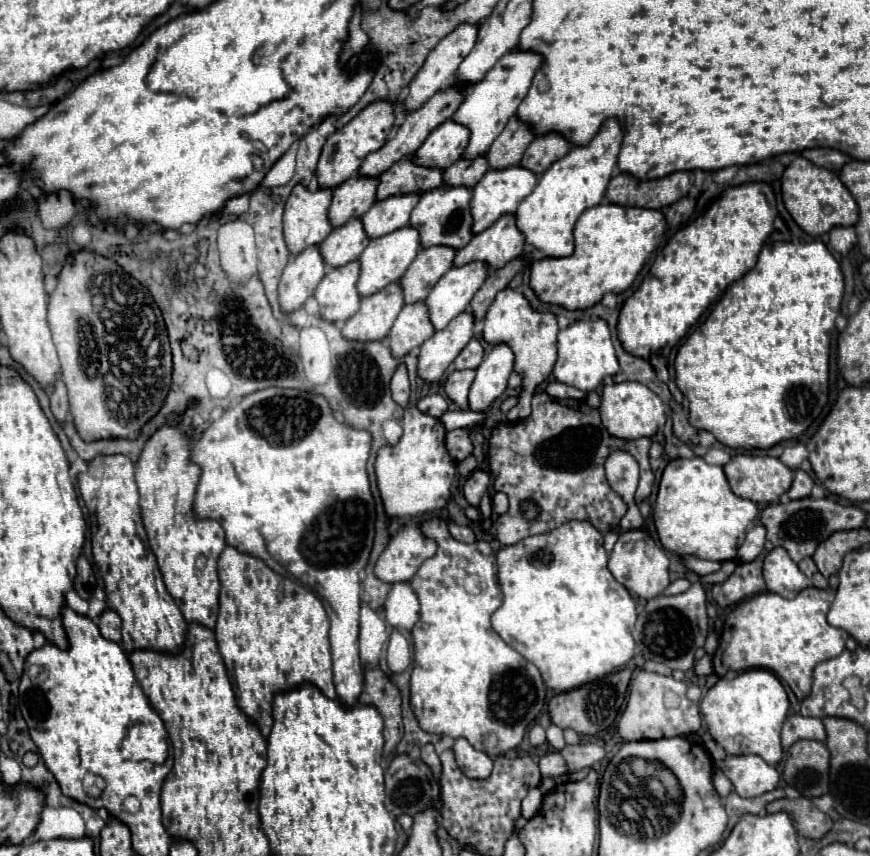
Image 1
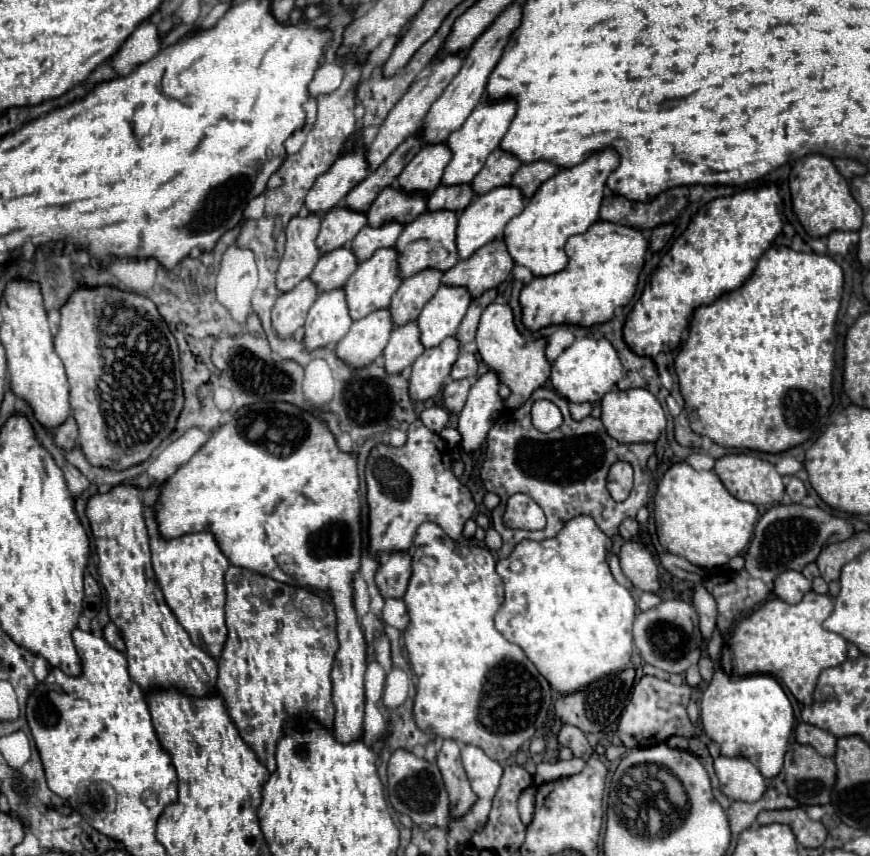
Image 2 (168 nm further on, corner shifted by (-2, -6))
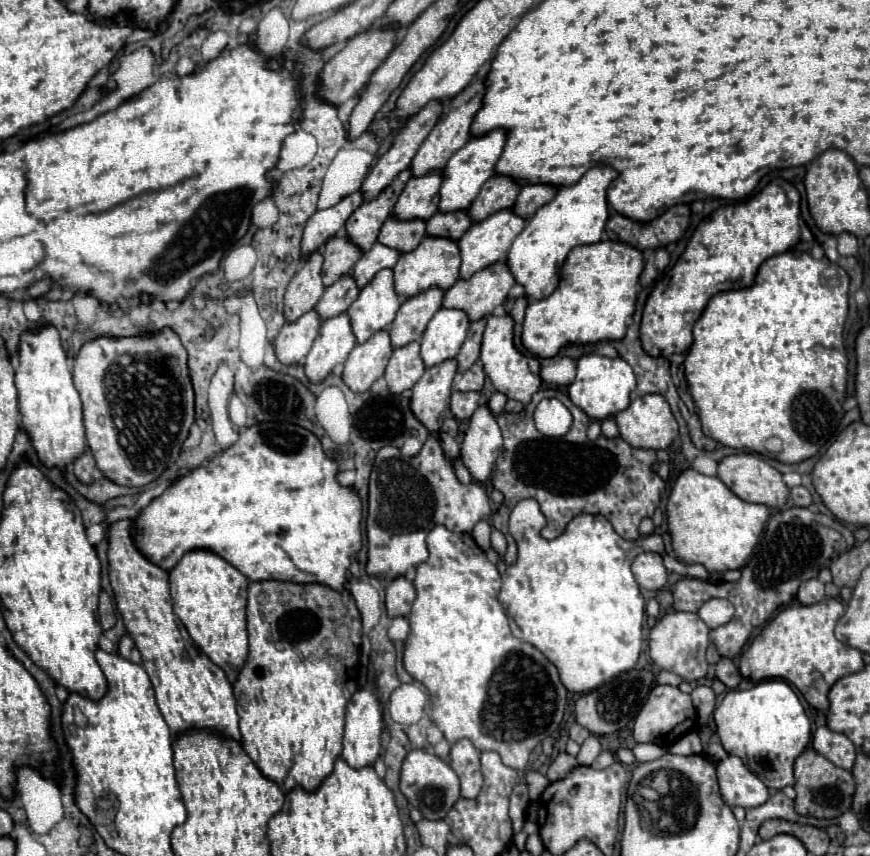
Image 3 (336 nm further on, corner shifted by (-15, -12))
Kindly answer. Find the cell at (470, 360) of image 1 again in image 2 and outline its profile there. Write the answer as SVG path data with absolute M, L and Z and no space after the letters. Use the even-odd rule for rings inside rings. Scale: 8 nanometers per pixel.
M462 354L456 360L450 376L460 380L460 378L474 378L476 374L478 374L478 358L476 358L476 354Z

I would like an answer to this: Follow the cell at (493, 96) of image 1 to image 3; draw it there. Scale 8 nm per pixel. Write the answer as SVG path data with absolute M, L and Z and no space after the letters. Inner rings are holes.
M493 130L485 136L471 138L459 152L451 156L447 166L441 170L443 182L439 190L439 212L455 212L455 208L469 208L471 200L479 194L479 188L493 176L493 166L497 164L503 146L505 146L505 130Z

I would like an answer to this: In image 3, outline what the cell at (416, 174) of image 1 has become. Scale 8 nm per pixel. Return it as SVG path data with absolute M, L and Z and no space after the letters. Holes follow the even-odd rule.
M389 216L379 232L377 242L391 244L391 248L399 248L399 254L403 254L403 252L411 252L411 248L417 248L419 240L423 240L423 236L425 236L423 220L401 222L401 220L395 220L393 216Z

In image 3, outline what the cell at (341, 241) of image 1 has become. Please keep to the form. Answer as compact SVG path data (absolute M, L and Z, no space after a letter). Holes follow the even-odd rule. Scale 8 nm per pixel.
M343 276L333 286L325 288L325 294L321 296L321 300L315 306L315 312L321 320L335 318L347 312L347 308L357 300L357 296L359 296L359 288L355 280L349 276Z

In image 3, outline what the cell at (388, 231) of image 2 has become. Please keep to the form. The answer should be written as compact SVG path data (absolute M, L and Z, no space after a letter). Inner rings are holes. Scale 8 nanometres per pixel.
M379 242L373 244L373 248L369 252L365 252L359 258L359 262L355 264L355 268L353 268L353 276L355 276L355 282L359 284L359 288L363 288L365 284L369 284L379 270L393 268L395 262L397 262L397 258L399 258L397 250L387 248L387 246L379 244Z

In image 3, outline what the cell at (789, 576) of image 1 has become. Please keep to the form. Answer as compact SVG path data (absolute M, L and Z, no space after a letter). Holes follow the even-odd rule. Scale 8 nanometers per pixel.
M813 578L813 580L807 580L799 586L799 592L797 592L797 598L801 604L815 604L819 600L825 598L825 592L823 592L823 584Z

